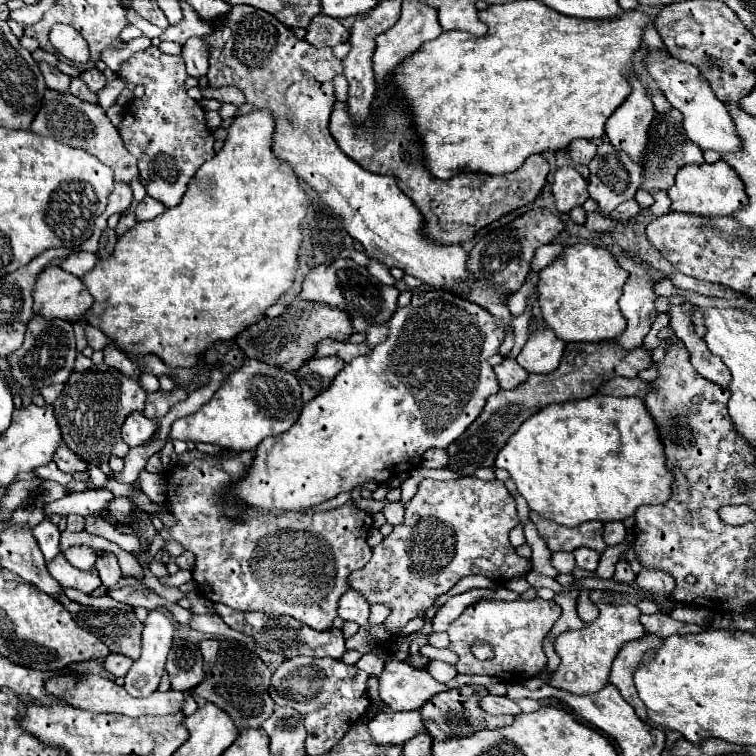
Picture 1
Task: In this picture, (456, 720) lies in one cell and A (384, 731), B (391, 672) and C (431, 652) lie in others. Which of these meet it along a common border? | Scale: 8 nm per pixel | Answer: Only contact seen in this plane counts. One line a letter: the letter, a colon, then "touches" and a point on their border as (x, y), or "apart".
A: touches (422, 719)
B: touches (433, 696)
C: apart

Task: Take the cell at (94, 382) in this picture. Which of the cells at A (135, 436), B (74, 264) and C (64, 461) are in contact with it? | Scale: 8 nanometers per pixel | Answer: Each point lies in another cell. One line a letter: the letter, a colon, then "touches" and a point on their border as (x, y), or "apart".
A: touches (121, 428)
B: apart
C: touches (76, 453)

